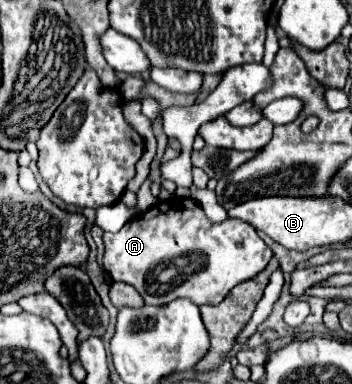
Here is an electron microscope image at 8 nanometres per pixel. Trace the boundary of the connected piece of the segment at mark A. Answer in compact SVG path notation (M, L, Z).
M174 198L168 202L160 202L154 208L138 214L130 222L126 222L118 232L104 234L104 270L112 280L132 284L146 304L168 304L176 298L188 298L194 304L220 304L228 292L262 272L262 268L270 262L272 250L258 236L256 228L248 222L228 218L222 224L214 224L206 218L204 210L192 198Z

